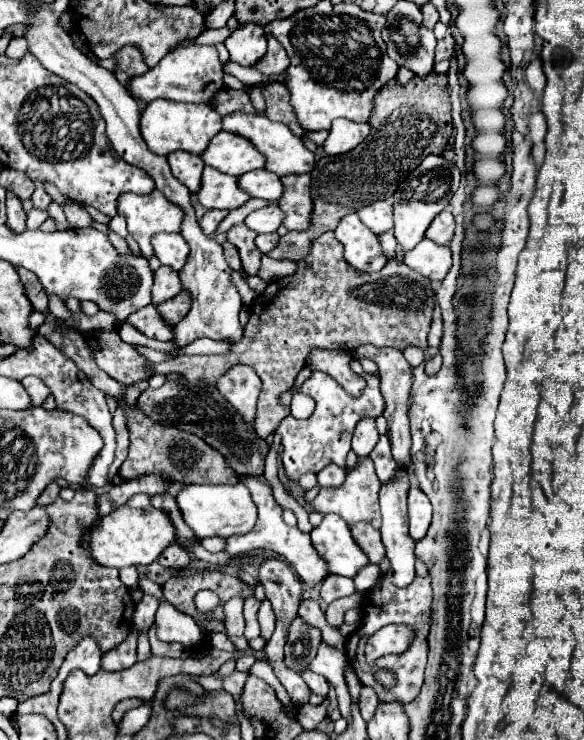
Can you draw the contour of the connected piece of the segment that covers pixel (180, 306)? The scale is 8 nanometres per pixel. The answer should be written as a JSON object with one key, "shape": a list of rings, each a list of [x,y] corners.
{"shape":[[[178,293],[176,297],[160,303],[160,307],[156,307],[160,317],[168,323],[168,325],[176,325],[186,313],[188,313],[188,293]]]}

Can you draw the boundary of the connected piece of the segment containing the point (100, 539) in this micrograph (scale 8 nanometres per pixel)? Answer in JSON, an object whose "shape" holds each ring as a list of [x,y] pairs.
{"shape":[[[122,505],[116,507],[112,513],[100,517],[96,525],[86,529],[80,539],[80,547],[88,549],[90,557],[96,563],[122,569],[130,565],[150,565],[174,539],[174,527],[162,509],[132,509],[128,505]]]}

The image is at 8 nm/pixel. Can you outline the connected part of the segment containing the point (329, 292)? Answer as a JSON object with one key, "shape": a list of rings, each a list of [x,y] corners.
{"shape":[[[328,231],[312,241],[312,253],[298,263],[298,273],[270,283],[270,289],[258,297],[244,327],[244,339],[234,343],[228,355],[180,355],[162,363],[148,363],[148,367],[154,375],[180,373],[192,385],[198,381],[216,385],[216,379],[236,365],[236,361],[254,367],[262,379],[256,433],[266,439],[276,431],[278,423],[290,415],[290,409],[278,403],[278,395],[292,387],[312,347],[352,351],[358,345],[372,343],[376,347],[402,349],[404,345],[416,345],[426,349],[426,335],[434,309],[432,295],[434,289],[430,281],[408,265],[396,263],[396,259],[388,261],[386,267],[376,273],[352,269],[344,261],[342,245],[336,241],[334,233]]]}

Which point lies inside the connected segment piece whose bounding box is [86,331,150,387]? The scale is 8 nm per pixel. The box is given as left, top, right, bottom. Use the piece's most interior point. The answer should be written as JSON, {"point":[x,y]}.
{"point":[120,360]}

